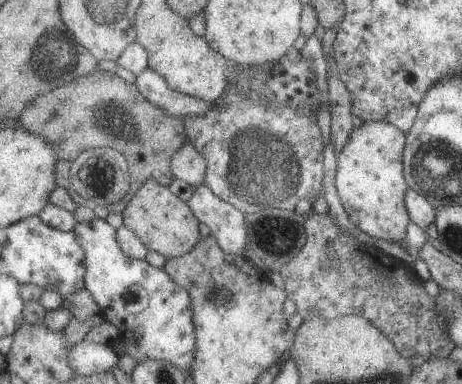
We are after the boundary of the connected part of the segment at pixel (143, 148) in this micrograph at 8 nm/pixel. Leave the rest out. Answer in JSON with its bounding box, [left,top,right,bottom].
[20,70,187,187]

